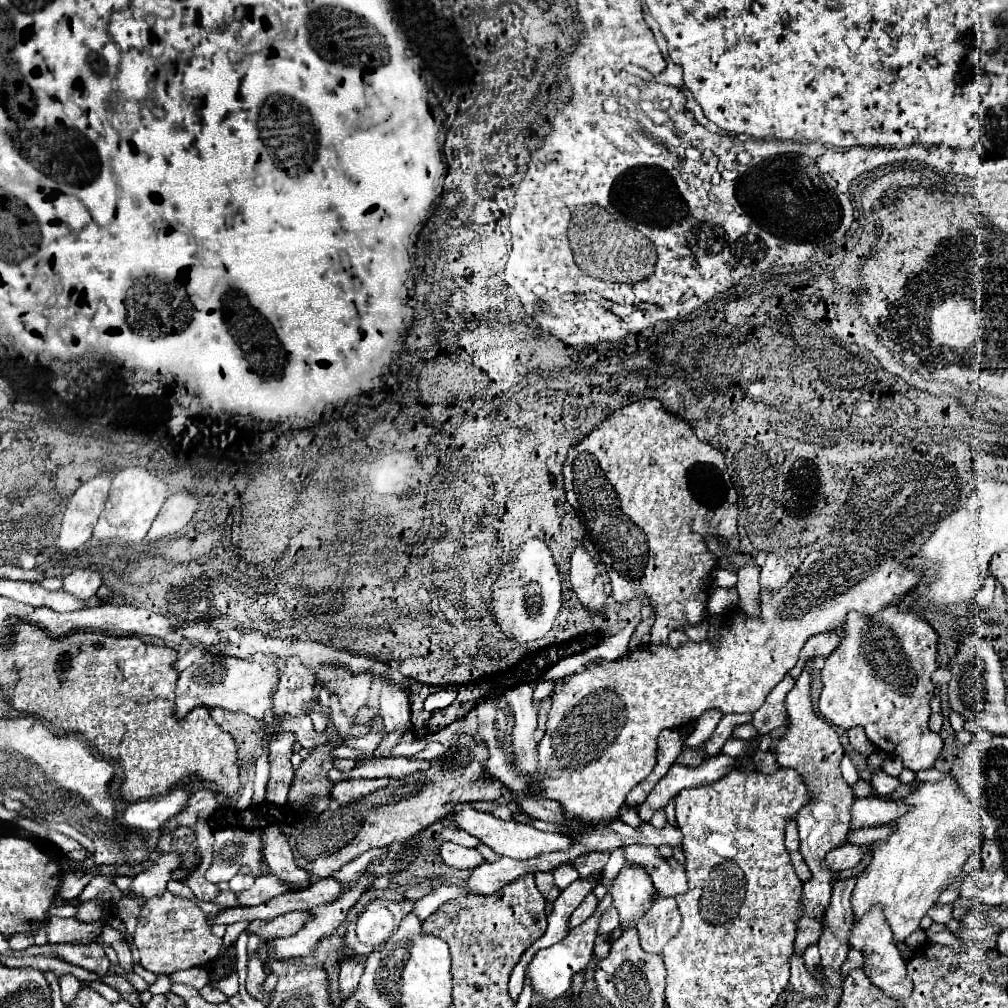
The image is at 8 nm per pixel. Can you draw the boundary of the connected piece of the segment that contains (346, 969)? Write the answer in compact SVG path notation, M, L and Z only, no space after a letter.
M345 960L341 964L341 972L339 972L339 992L343 996L343 1000L347 1000L355 990L357 984L363 976L363 966L353 962L353 960Z

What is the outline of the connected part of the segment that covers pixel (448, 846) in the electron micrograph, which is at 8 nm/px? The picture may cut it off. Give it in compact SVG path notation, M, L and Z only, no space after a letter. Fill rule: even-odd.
M443 842L441 844L441 858L445 864L461 870L471 870L477 864L483 864L485 858L475 850L475 848L463 848L453 842Z

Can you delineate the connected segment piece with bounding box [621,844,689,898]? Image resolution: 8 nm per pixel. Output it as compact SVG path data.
M621 846L625 860L645 868L661 898L675 898L689 890L685 868L675 858L663 858L655 846Z

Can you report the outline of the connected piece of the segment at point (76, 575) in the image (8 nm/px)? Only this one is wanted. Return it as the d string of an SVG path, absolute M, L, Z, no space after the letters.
M79 568L71 572L67 578L63 578L63 590L83 602L93 598L101 584L101 574L91 568Z

